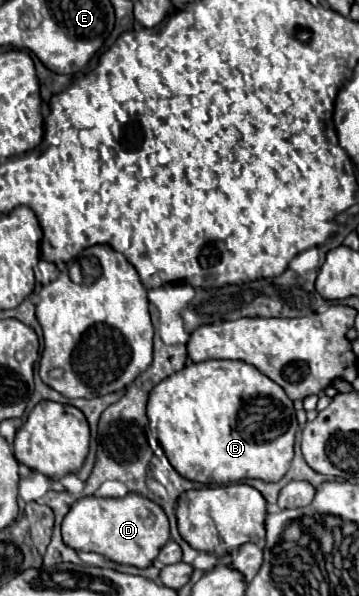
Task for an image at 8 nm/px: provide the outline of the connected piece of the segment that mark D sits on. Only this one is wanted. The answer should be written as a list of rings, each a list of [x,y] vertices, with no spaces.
[[[128,493],[122,499],[82,497],[62,521],[62,539],[76,551],[94,551],[110,561],[148,567],[158,557],[160,549],[170,541],[170,525],[164,509],[138,493]]]

